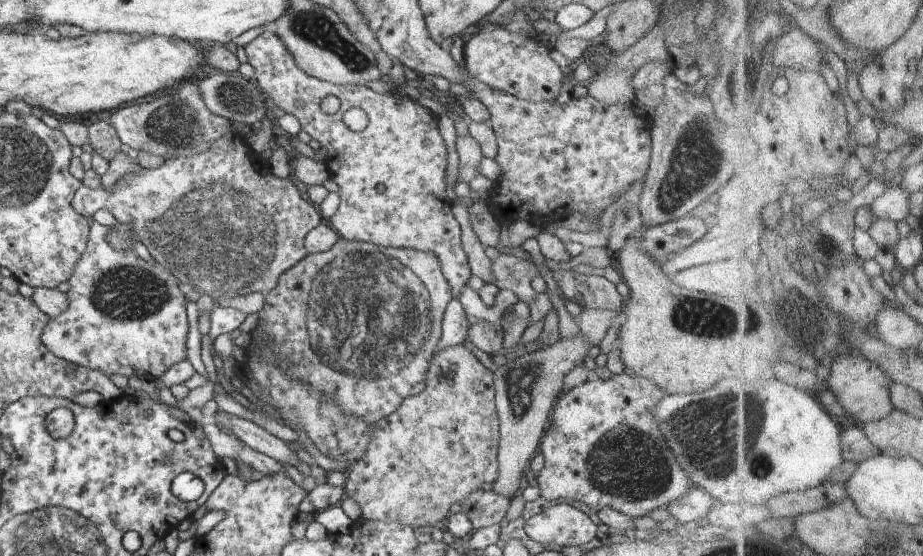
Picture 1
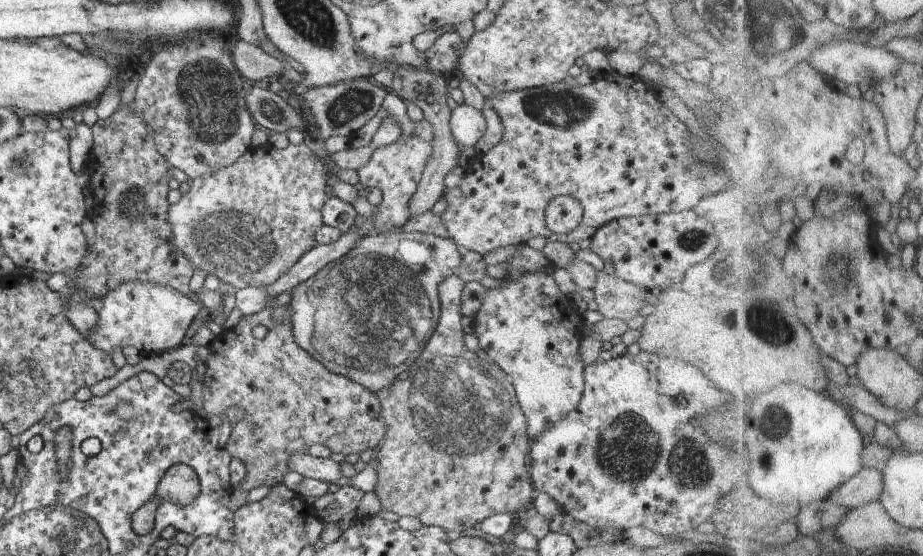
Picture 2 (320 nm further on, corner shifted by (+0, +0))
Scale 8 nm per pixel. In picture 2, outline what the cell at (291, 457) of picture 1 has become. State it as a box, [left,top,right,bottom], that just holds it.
[289,453,344,484]

